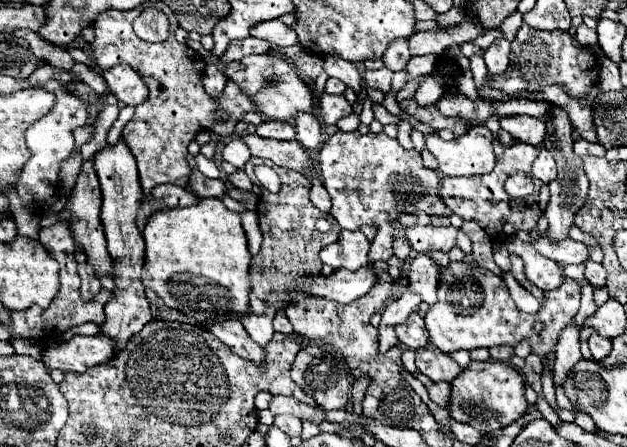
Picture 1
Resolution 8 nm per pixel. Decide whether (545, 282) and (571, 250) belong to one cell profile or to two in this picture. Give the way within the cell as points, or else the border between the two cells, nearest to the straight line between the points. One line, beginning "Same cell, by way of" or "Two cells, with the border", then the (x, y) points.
Two cells, with the border (532, 245), (541, 255), (544, 255), (549, 259), (553, 259), (553, 261), (557, 261), (557, 263), (559, 263), (559, 265), (562, 266)

